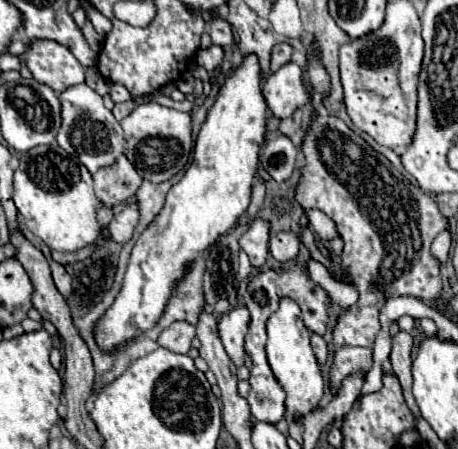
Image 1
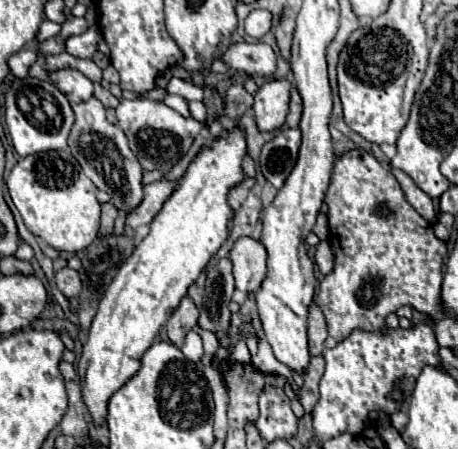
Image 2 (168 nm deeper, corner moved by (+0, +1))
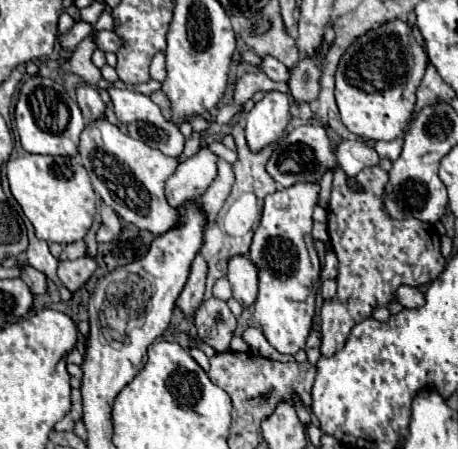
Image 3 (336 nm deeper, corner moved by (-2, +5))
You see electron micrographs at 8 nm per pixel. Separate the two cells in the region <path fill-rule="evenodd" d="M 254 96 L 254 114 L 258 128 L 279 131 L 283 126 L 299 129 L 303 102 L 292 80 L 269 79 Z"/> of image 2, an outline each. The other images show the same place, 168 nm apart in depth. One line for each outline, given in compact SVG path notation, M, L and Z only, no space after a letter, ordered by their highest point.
M269 79L254 96L254 114L258 128L263 131L279 131L284 125L289 112L292 80Z
M295 87L291 90L291 100L289 102L289 112L285 121L285 127L299 129L299 122L302 117L303 102L299 97L299 92Z

